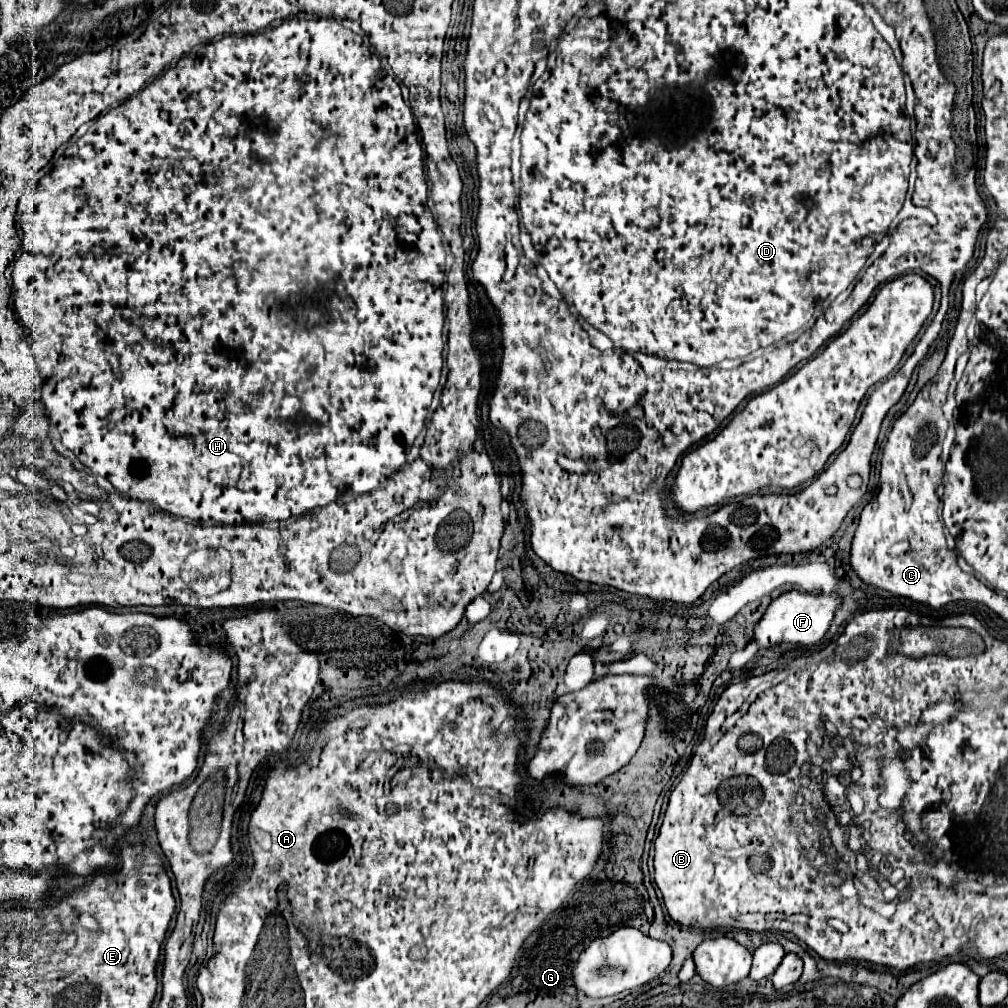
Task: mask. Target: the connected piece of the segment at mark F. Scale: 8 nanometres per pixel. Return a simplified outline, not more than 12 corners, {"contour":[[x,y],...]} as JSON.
{"contour":[[783,592],[755,626],[761,648],[817,644],[841,594]]}

